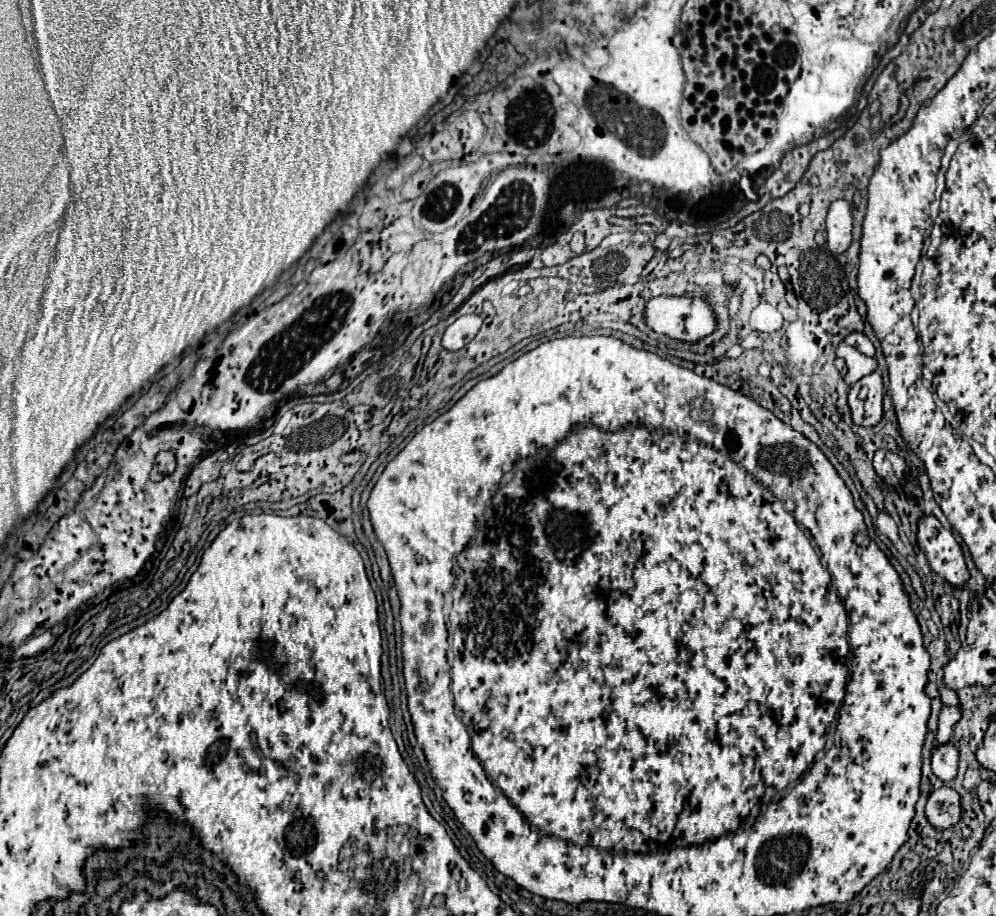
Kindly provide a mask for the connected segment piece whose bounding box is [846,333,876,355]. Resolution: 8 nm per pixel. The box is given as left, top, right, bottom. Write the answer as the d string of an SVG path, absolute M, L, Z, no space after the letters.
M850 333L850 335L846 337L846 343L858 347L860 351L866 351L866 355L874 355L874 353L876 353L876 351L874 351L874 345L868 341L868 337L866 337L864 333Z

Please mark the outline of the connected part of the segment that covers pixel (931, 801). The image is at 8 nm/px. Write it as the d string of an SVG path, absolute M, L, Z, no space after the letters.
M940 787L932 791L926 803L926 817L936 829L952 827L960 819L958 793L950 787Z

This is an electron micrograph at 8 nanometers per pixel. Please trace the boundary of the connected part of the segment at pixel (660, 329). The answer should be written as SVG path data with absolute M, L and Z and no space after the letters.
M660 295L660 297L652 297L644 305L644 321L652 331L656 331L660 335L668 335L674 341L686 341L686 343L696 343L696 341L708 337L710 333L714 333L718 327L716 313L708 301L708 295L698 295L698 297Z

